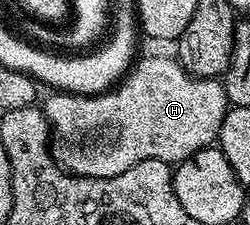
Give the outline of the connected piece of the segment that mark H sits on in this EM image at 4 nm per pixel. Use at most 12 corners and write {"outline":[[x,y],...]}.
{"outline":[[138,57],[103,94],[43,102],[53,160],[80,178],[216,143],[218,79]]}

